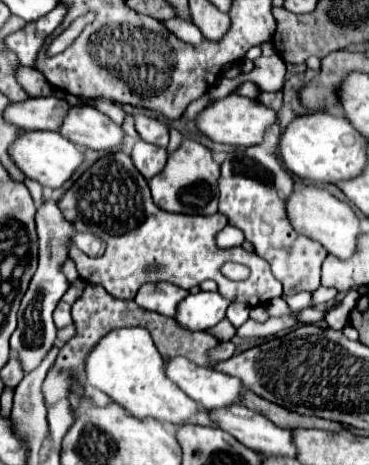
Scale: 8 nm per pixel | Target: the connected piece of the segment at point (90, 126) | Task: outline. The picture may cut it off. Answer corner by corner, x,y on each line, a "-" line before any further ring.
89,104
71,106
59,132
77,146
91,150
117,150
125,138
119,124

